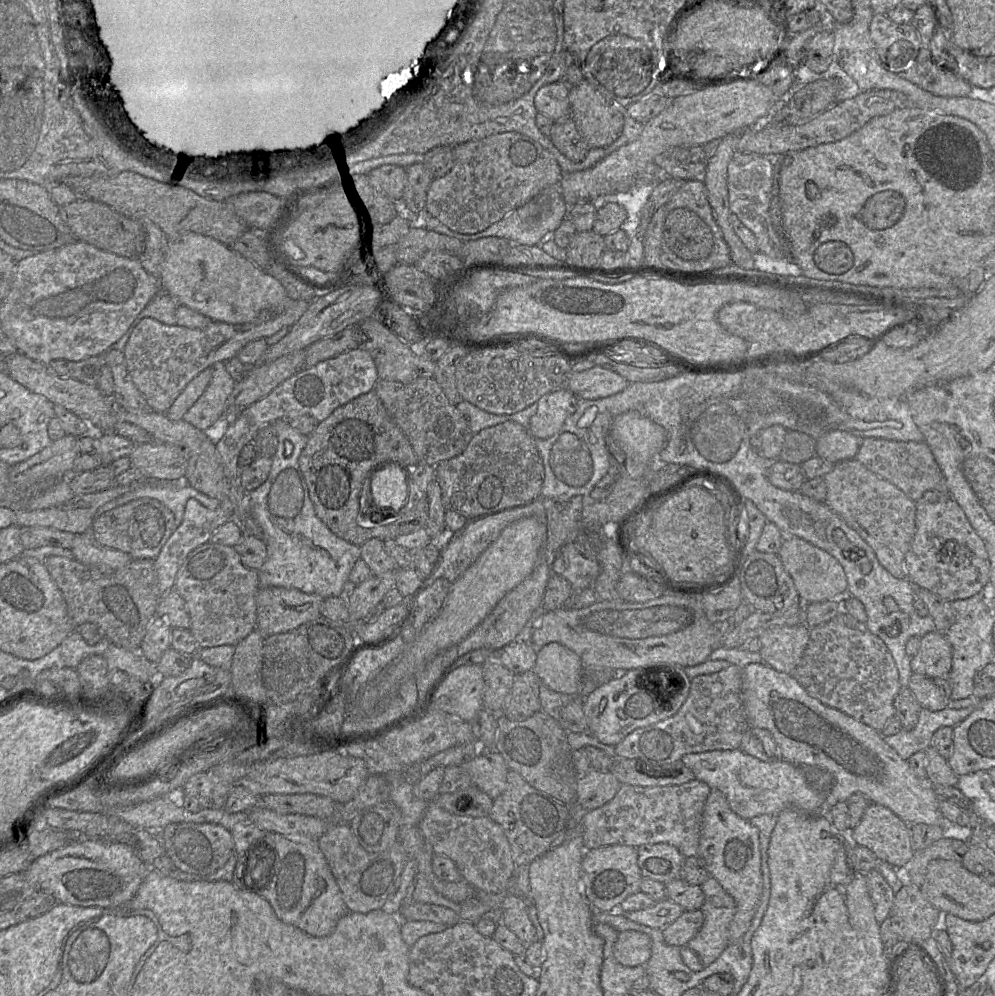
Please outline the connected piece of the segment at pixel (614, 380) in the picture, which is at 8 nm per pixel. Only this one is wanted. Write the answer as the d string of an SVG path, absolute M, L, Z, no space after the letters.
M601 366L568 373L566 388L577 398L596 400L623 391L630 383L624 377Z

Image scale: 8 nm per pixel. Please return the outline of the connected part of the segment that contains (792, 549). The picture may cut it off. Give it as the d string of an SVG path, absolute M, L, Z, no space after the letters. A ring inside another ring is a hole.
M784 536L777 554L803 603L838 599L847 595L847 579L841 564L826 551L796 536Z

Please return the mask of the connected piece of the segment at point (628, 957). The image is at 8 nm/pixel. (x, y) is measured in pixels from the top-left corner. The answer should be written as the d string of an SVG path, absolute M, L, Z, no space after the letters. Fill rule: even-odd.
M634 930L620 932L613 946L613 955L628 967L645 965L651 957L651 938Z

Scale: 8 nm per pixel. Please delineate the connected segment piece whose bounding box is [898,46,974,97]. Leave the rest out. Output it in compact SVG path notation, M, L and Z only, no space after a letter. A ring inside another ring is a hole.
M921 47L914 63L905 71L898 75L917 85L921 89L942 97L965 97L973 94L974 88L965 80L957 76L950 70L937 65L932 57L929 47Z

